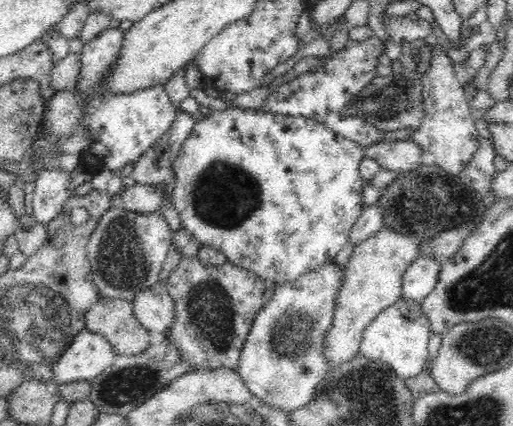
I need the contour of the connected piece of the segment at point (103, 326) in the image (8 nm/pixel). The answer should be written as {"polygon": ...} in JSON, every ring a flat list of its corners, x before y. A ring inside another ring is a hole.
{"polygon":[[100,296,85,314,85,326,100,333,117,355,135,355,150,345,146,330,133,313,133,300]]}

